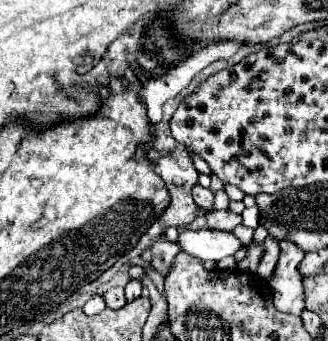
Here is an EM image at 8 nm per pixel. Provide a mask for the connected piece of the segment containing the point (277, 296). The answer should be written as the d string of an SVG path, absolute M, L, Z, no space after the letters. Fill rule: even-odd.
M280 240L280 260L276 264L274 276L270 280L270 292L276 310L286 314L302 314L304 296L302 296L302 276L298 264L304 258L304 252L288 242Z

